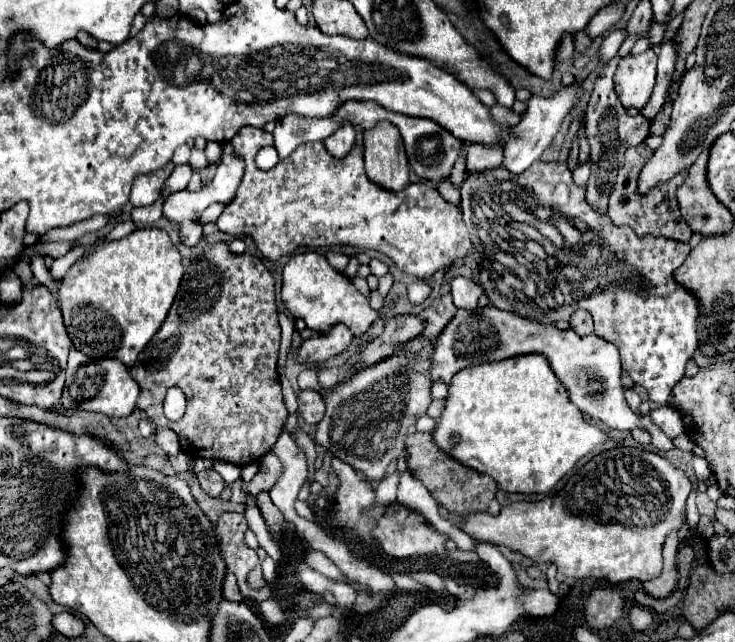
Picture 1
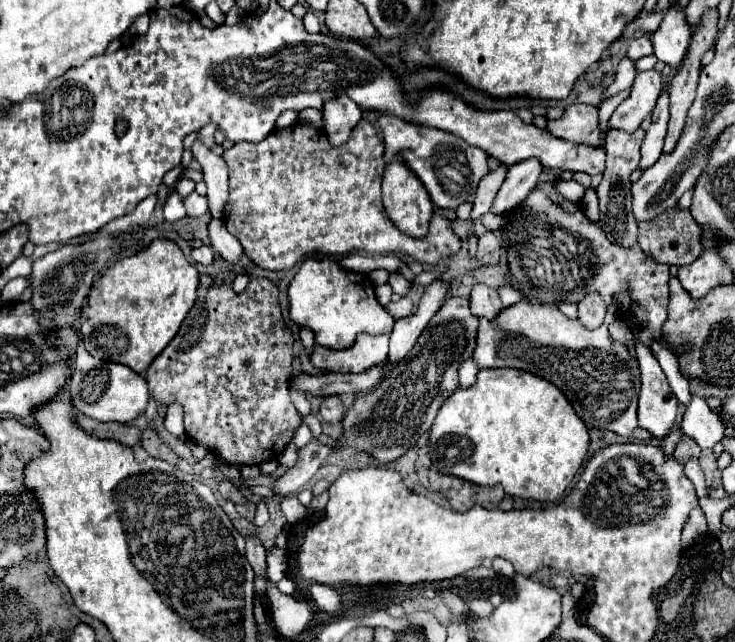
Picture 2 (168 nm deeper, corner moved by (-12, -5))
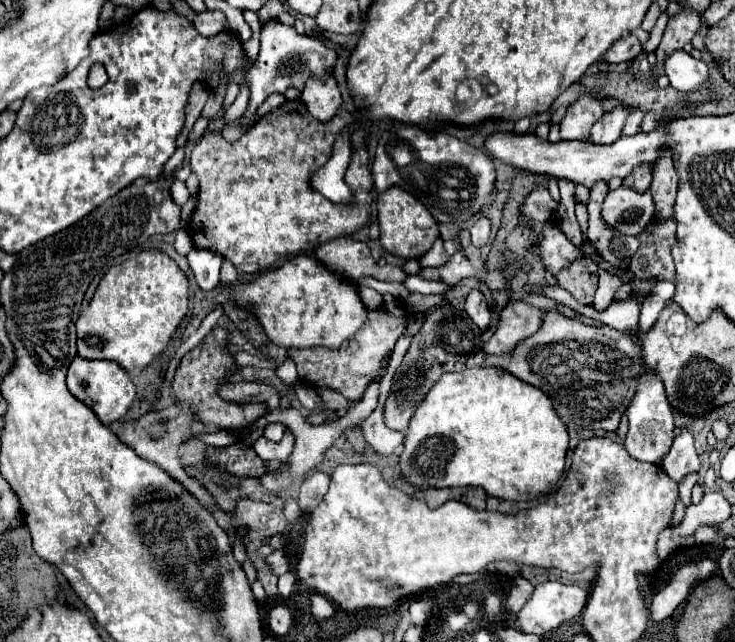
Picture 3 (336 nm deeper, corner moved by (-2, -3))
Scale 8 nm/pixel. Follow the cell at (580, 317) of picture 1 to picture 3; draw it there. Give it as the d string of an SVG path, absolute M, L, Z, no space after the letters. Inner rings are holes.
M590 257L576 259L556 275L558 287L566 289L578 303L590 305L598 289L598 265Z

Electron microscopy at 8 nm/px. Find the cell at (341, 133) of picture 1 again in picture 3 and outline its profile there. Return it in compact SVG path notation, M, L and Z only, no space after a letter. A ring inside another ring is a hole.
M310 75L302 91L302 101L318 121L330 121L342 105L342 97L332 75Z

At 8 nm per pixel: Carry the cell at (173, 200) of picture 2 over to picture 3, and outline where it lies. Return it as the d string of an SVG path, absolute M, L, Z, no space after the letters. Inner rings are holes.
M174 179L174 185L172 185L172 197L174 197L174 201L176 201L178 205L184 205L184 203L190 199L190 193L188 193L184 181Z

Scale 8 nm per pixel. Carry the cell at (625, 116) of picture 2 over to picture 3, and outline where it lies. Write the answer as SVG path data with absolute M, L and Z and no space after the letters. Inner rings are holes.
M616 107L614 111L608 111L592 127L588 141L596 143L596 145L610 145L610 143L614 143L622 135L622 125L624 125L628 115L630 115L630 111L626 107Z

